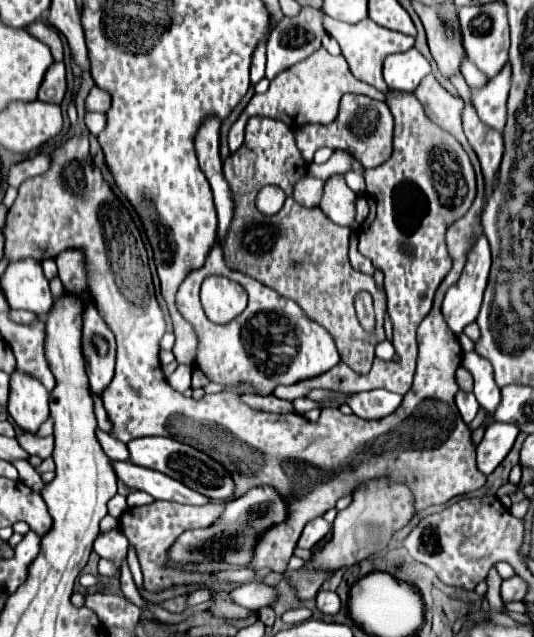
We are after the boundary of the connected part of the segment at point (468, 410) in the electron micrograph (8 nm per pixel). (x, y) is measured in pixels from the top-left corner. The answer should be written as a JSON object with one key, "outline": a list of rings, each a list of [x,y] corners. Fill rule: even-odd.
{"outline":[[[459,391],[457,397],[455,397],[455,403],[457,403],[457,407],[459,407],[459,413],[461,413],[463,421],[465,421],[465,423],[471,423],[471,421],[475,419],[477,411],[479,411],[479,403],[477,403],[475,395],[473,395],[473,393],[463,393],[463,391]]]}

